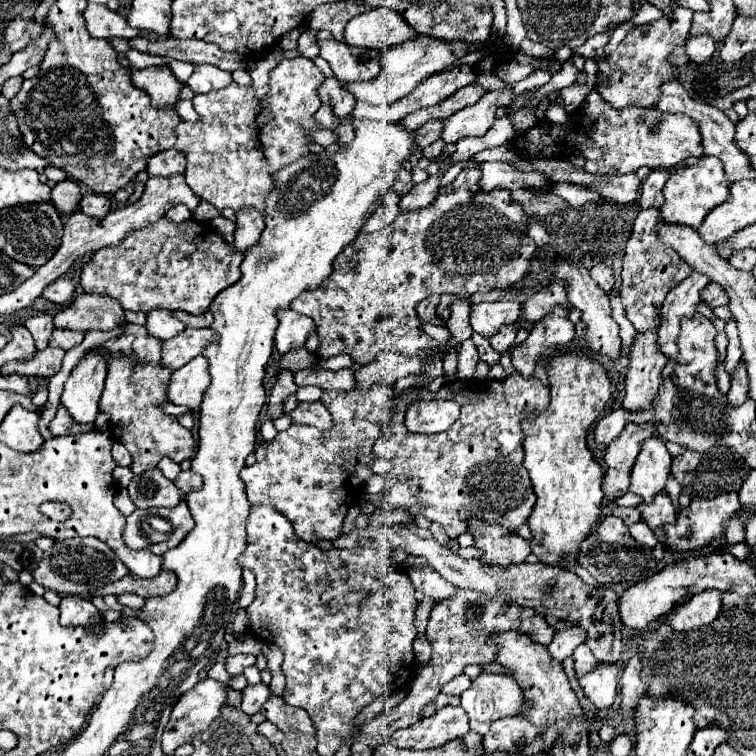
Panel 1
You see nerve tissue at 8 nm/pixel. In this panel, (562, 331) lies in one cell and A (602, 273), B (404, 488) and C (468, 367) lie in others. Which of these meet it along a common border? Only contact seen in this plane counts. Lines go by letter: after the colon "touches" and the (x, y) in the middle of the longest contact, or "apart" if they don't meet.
A: apart
B: touches (523, 375)
C: apart

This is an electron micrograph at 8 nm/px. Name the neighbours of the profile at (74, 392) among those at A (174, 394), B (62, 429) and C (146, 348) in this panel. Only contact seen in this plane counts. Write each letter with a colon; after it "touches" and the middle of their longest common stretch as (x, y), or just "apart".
A: apart
B: touches (73, 417)
C: touches (105, 378)

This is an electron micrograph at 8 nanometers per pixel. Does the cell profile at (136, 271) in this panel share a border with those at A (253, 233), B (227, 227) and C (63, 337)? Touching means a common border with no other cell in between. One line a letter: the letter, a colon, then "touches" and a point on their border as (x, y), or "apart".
A: touches (236, 248)
B: touches (215, 229)
C: apart

